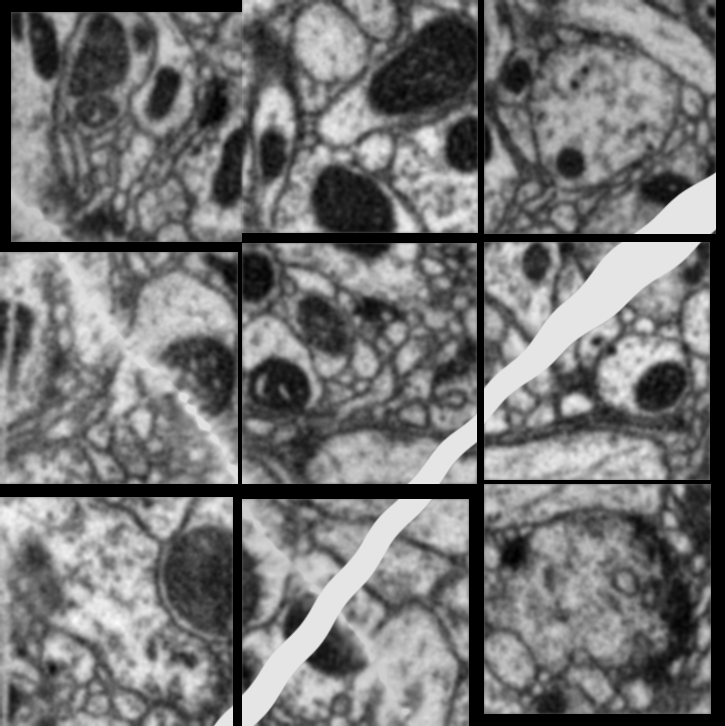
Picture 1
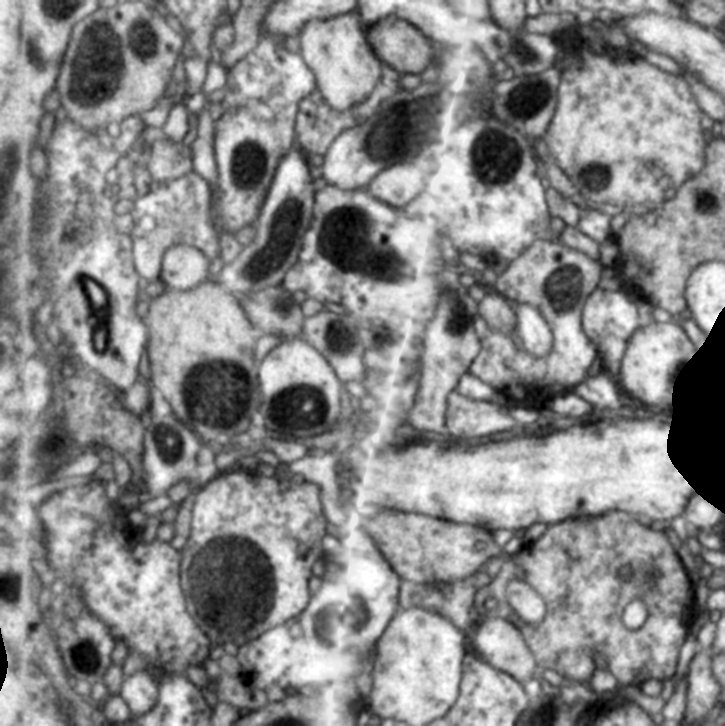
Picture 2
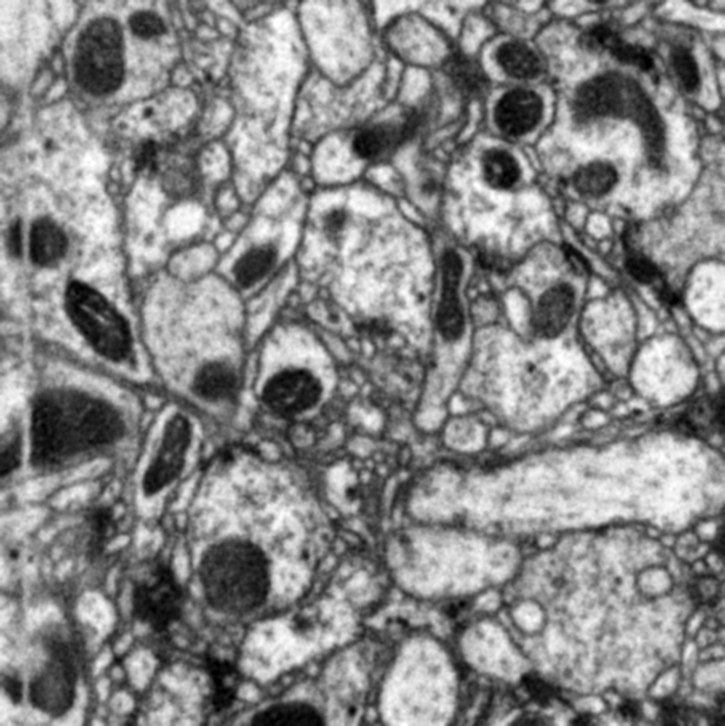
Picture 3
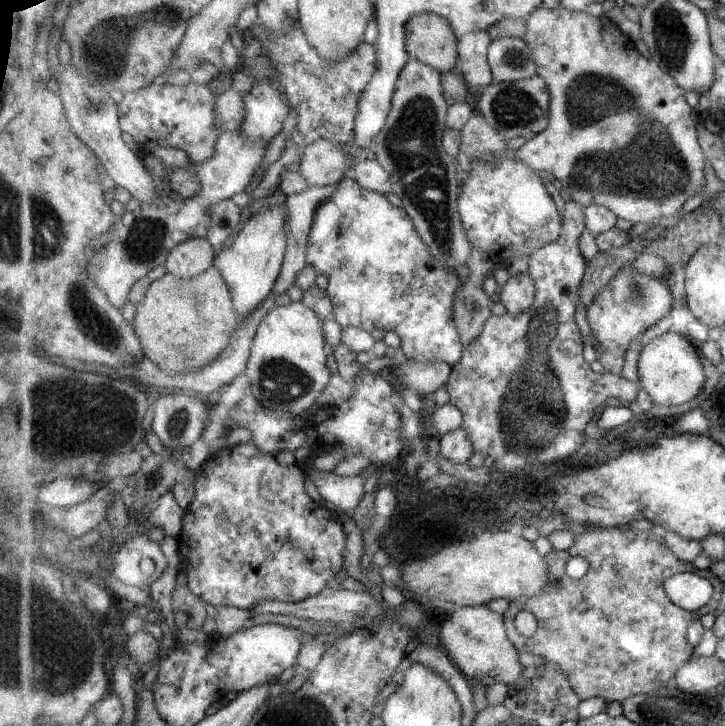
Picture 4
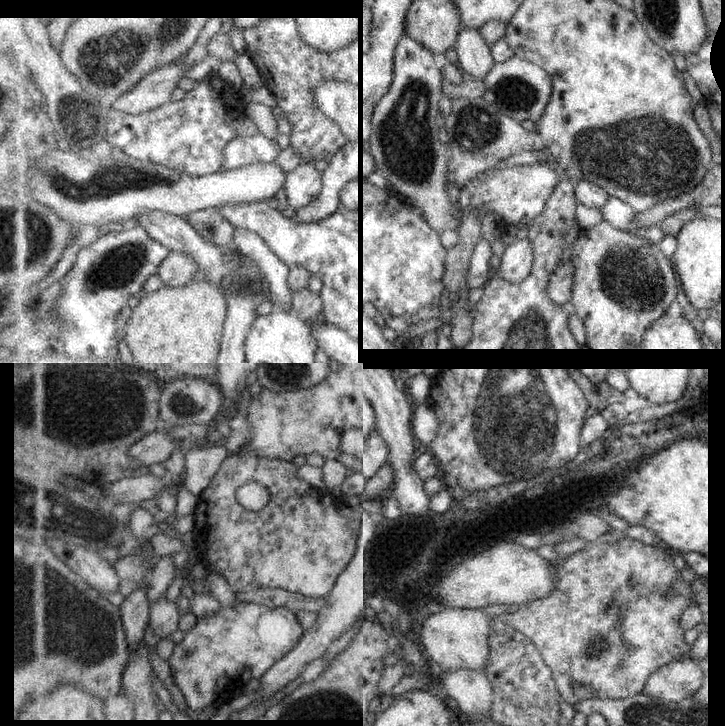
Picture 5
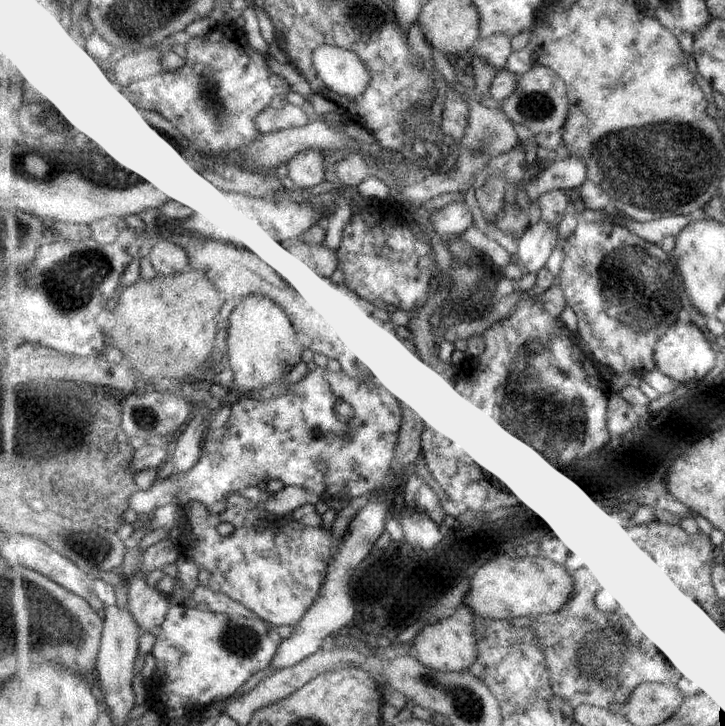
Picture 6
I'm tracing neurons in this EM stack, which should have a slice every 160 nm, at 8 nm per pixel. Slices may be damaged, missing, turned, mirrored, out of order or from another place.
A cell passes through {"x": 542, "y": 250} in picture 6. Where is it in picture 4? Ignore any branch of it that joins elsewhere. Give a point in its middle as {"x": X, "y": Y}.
{"x": 518, "y": 295}

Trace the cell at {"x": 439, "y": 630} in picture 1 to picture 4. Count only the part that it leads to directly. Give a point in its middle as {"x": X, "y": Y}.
{"x": 425, "y": 714}

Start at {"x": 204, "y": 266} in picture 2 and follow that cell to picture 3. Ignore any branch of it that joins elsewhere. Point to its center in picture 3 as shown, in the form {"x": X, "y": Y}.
{"x": 197, "y": 260}

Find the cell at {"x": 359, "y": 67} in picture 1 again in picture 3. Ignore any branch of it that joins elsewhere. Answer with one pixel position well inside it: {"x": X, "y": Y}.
{"x": 338, "y": 30}

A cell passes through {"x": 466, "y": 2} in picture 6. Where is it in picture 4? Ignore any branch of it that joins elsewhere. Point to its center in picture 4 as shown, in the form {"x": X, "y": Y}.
{"x": 429, "y": 39}

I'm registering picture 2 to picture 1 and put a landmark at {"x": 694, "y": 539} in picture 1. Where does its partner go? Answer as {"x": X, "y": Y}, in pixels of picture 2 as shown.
{"x": 700, "y": 536}

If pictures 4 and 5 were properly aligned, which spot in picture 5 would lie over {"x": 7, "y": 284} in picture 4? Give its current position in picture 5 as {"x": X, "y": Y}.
{"x": 2, "y": 301}

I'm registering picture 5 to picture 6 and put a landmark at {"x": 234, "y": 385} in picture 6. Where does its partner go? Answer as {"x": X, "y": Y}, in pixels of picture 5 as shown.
{"x": 261, "y": 365}

